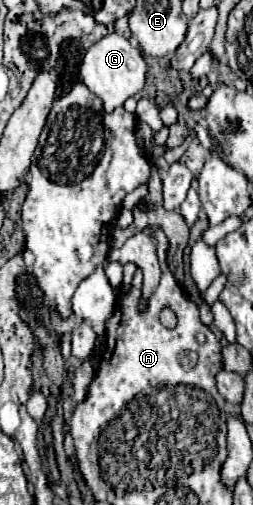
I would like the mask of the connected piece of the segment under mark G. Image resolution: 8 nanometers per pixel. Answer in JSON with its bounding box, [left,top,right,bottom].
[79,34,147,112]

